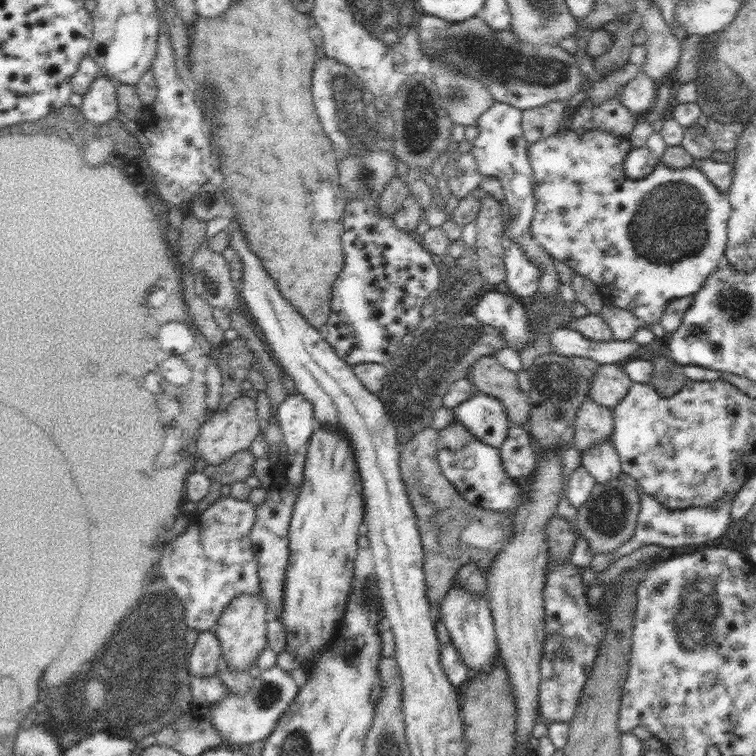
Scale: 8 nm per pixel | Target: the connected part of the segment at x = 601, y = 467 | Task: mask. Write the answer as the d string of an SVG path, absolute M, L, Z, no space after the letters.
M611 439L603 440L582 452L581 464L600 484L622 473L621 462Z

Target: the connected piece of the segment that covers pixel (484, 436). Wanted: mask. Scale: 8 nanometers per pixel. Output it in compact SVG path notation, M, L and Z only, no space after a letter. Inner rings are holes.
M477 391L453 410L456 420L484 444L500 448L506 440L509 415L497 398Z

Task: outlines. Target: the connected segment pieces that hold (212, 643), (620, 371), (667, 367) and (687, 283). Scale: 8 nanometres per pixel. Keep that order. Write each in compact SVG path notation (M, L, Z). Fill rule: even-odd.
M214 630L200 631L198 634L189 654L188 672L196 677L215 676L222 661L220 641Z
M619 364L598 367L590 384L589 396L602 406L613 408L627 395L633 380Z
M654 354L648 358L653 362L654 368L650 384L661 397L672 396L689 380L684 374L683 367L674 365L671 358L667 358L664 354Z
M568 127L562 134L555 134L548 138L530 143L527 147L529 162L534 176L534 218L531 223L532 236L542 245L542 248L549 252L553 258L568 264L578 275L590 279L596 285L604 304L610 304L616 308L629 310L636 318L642 321L643 326L658 324L666 307L675 299L683 296L696 294L704 287L706 279L714 274L724 261L725 248L727 243L727 227L732 206L726 194L718 191L708 178L695 167L689 168L668 168L658 163L654 172L642 180L632 180L624 172L624 160L631 150L627 137L613 136L608 132L594 129L582 134L582 138L576 136L572 127Z

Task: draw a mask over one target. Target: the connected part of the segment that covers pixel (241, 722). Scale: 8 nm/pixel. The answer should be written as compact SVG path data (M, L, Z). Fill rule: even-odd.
M277 665L268 670L262 670L260 676L254 679L252 689L248 693L234 695L228 690L226 697L211 706L210 721L223 738L220 746L224 746L224 744L259 744L261 740L268 738L298 692L298 684L290 672Z

